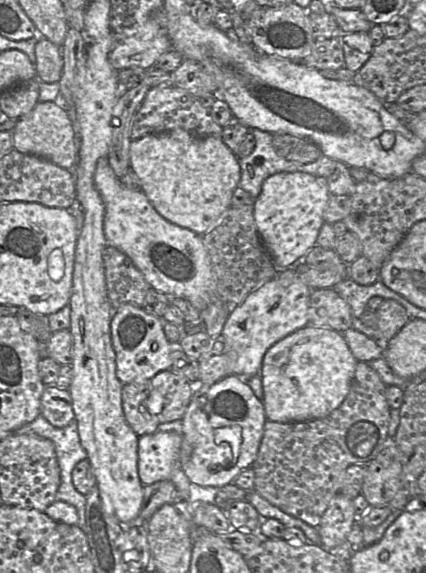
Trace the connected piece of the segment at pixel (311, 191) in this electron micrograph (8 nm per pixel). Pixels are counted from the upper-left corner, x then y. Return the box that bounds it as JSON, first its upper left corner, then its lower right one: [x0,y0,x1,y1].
[253,172,330,269]

